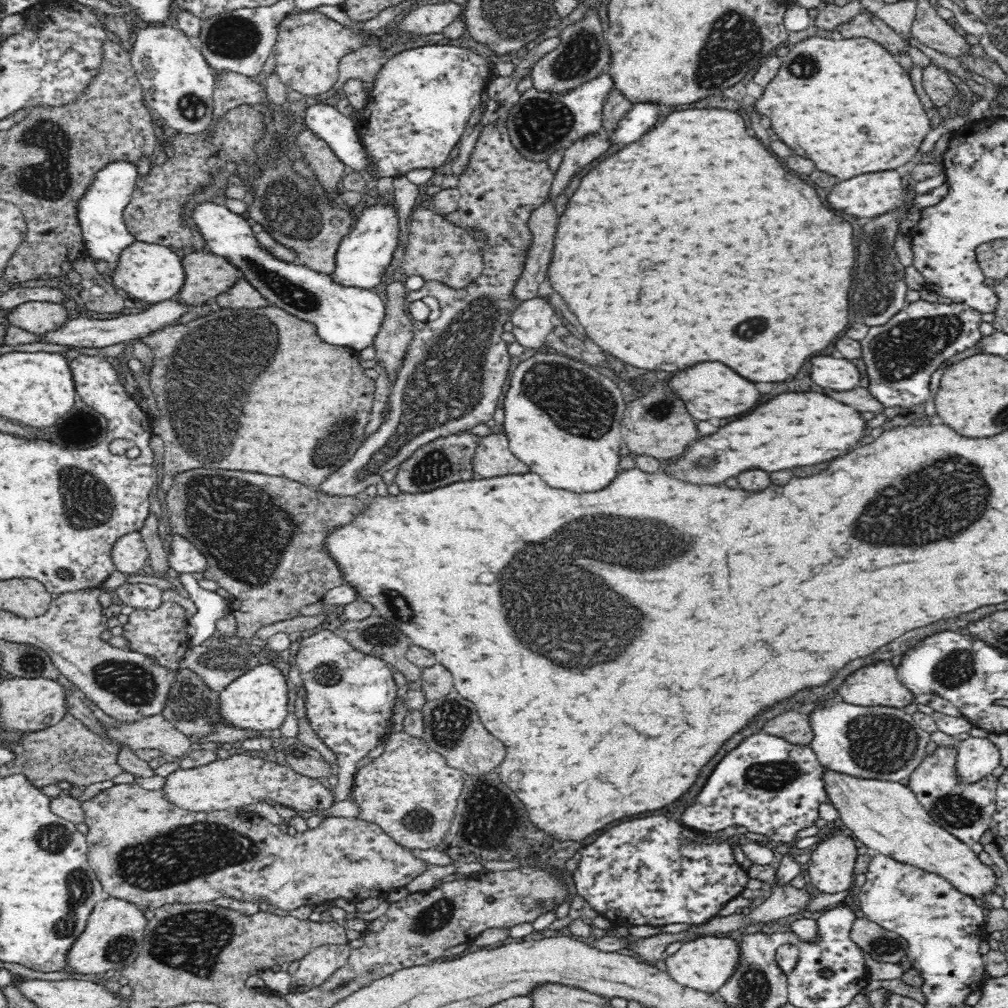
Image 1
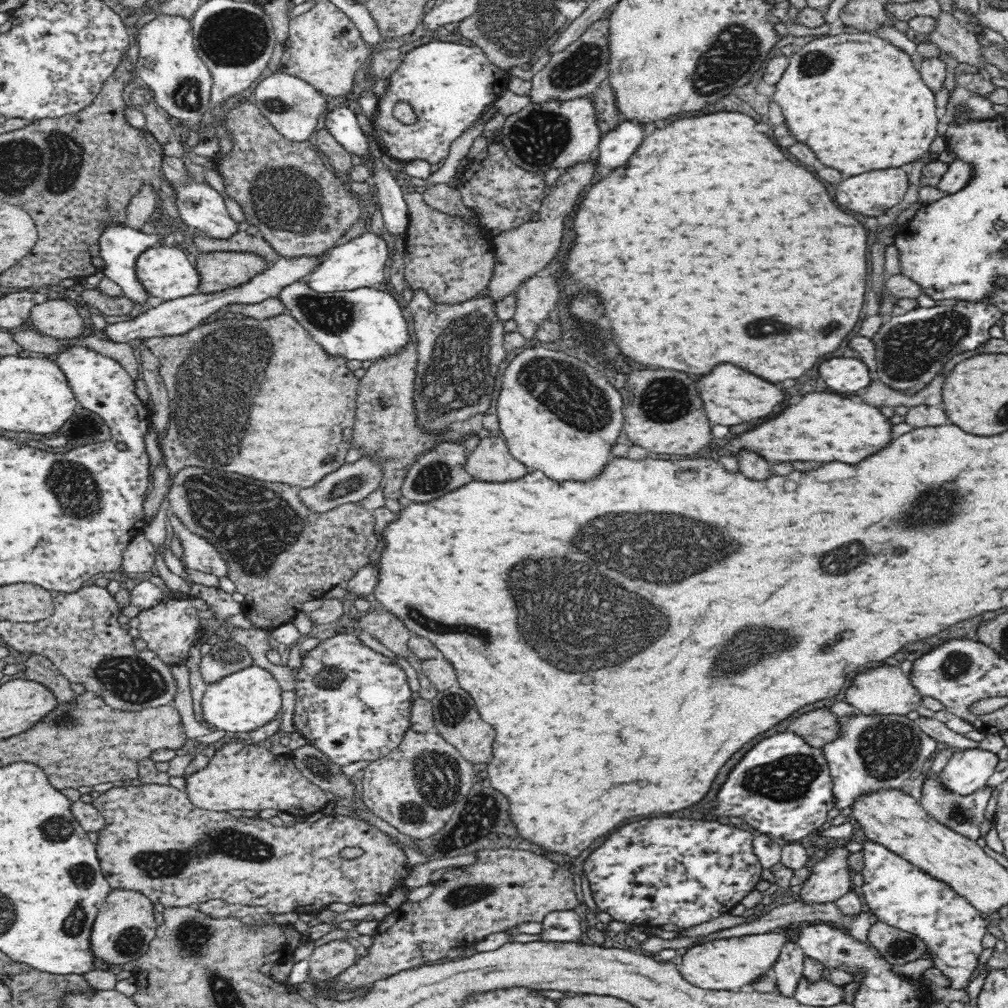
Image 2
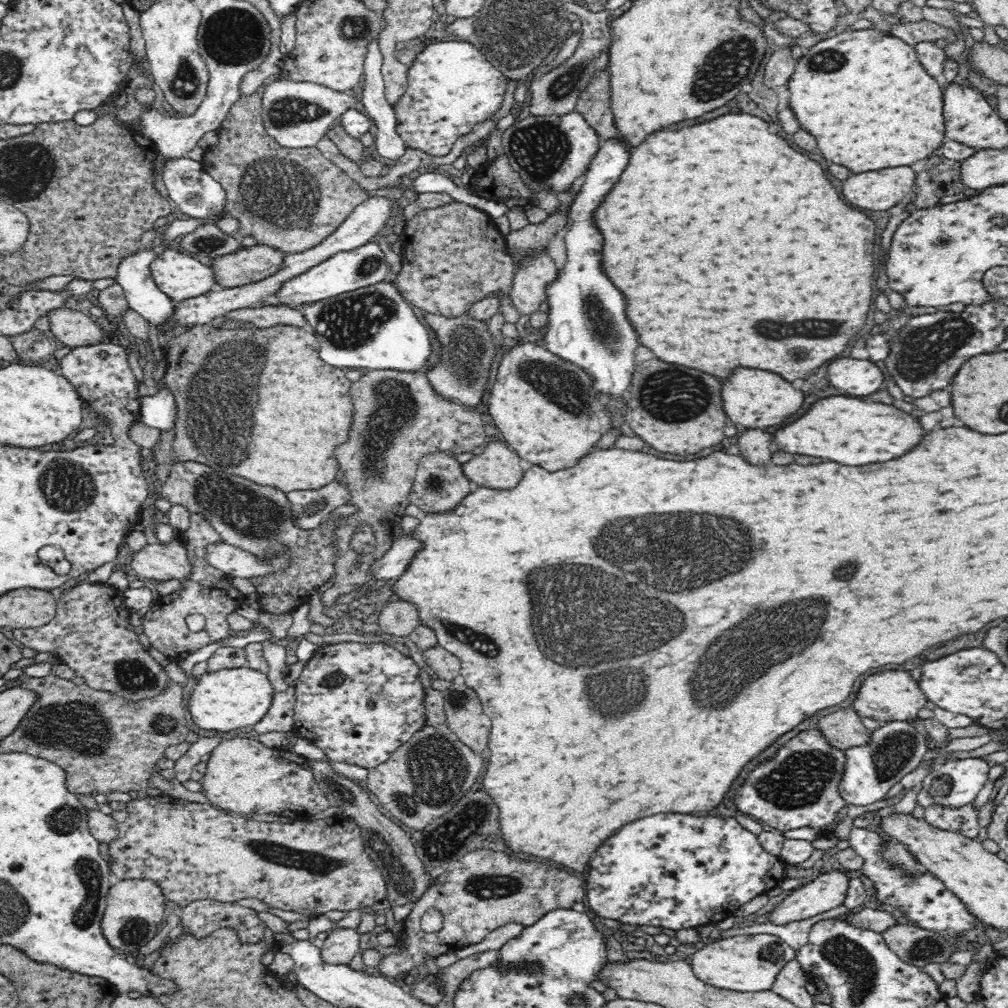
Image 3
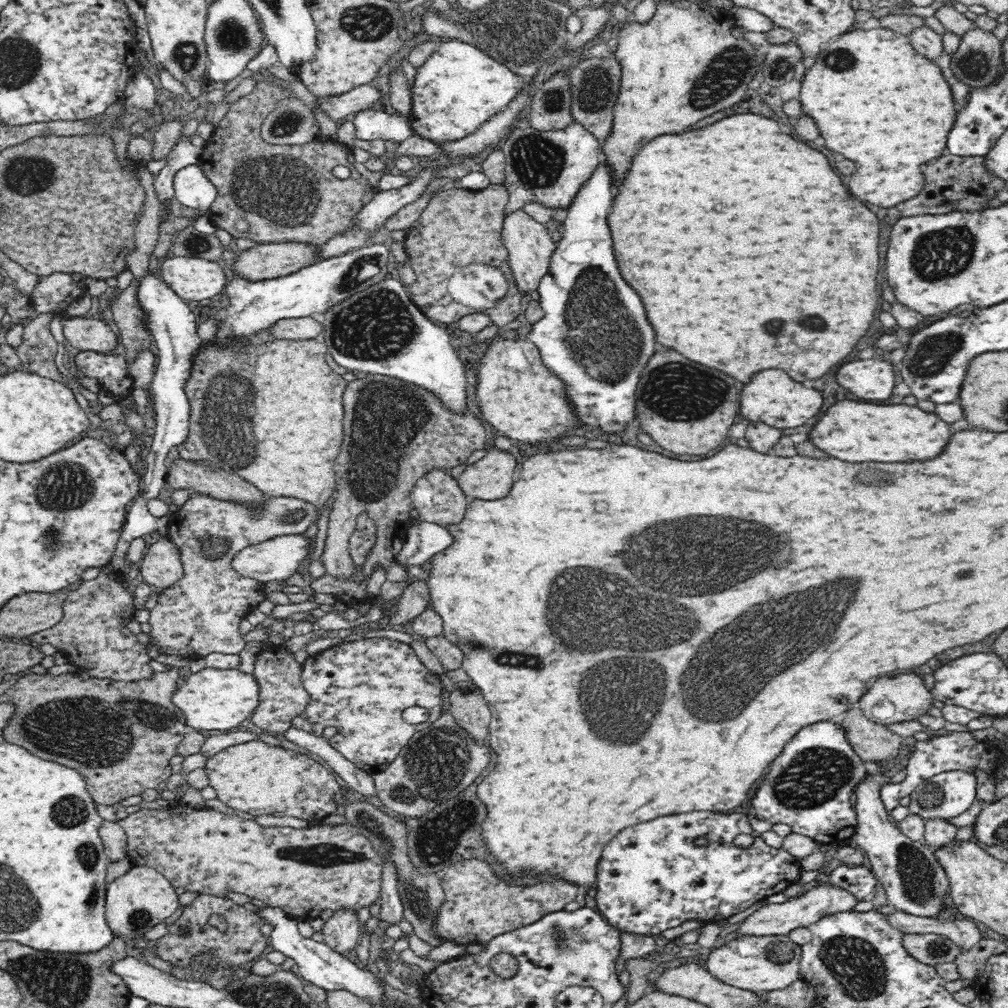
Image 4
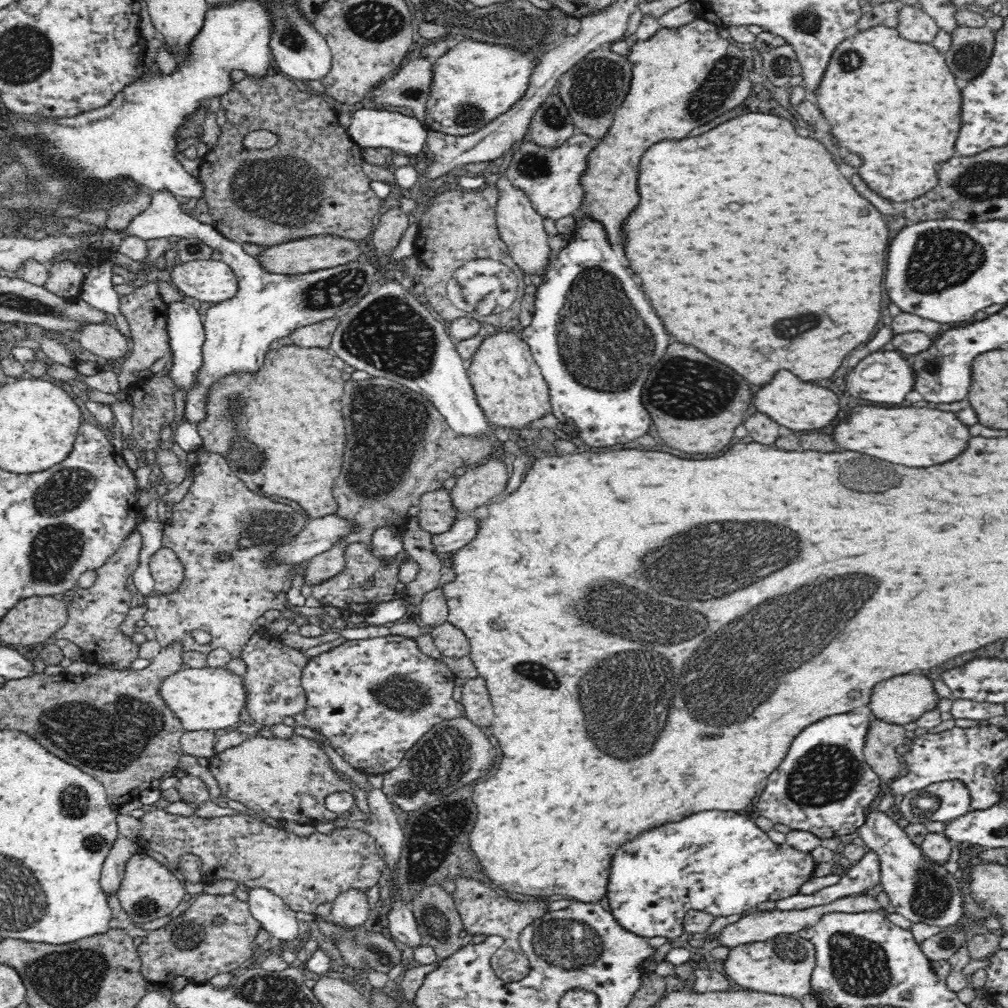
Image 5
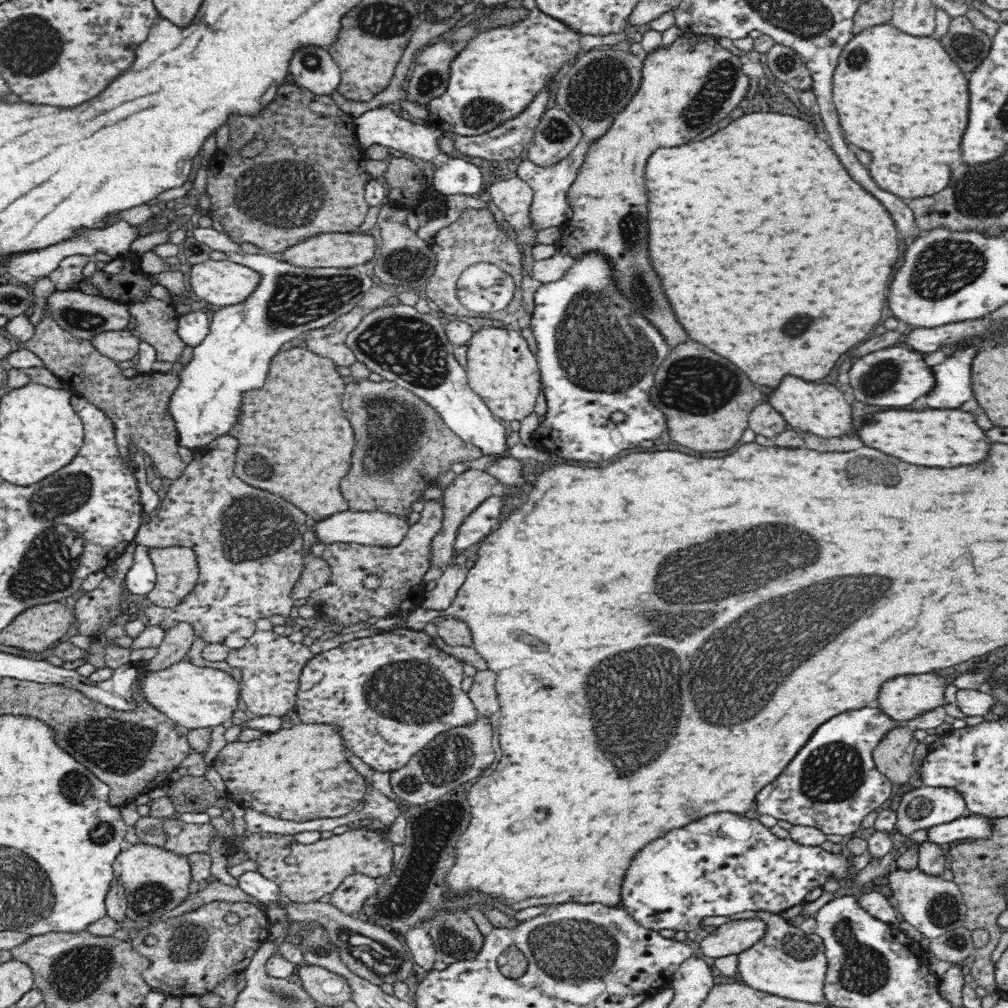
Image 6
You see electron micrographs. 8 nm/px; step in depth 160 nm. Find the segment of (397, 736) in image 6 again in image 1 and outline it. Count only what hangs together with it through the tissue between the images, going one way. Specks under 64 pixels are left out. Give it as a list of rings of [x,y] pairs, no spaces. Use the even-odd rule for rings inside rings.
[[[328,629],[300,639],[294,659],[306,692],[306,720],[322,744],[336,756],[334,768],[339,782],[334,789],[333,804],[352,799],[358,762],[392,732],[398,702],[393,670],[382,657],[358,650],[348,639]]]

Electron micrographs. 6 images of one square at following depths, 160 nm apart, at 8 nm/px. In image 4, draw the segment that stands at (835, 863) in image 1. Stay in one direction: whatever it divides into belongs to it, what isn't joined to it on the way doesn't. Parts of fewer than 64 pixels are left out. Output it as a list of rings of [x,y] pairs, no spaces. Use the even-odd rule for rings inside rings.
[[[828,884],[807,887],[802,894],[786,903],[768,903],[740,922],[732,936],[780,936],[786,937],[798,928],[806,928],[837,912],[848,912],[856,908],[859,899],[844,889],[830,887]]]

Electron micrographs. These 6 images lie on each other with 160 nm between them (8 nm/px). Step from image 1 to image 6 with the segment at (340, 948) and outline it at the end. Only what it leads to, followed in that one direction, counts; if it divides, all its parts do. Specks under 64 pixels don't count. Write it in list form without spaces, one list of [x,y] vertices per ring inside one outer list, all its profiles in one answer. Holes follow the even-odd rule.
[[[361,872],[345,876],[342,884],[332,892],[331,903],[345,914],[354,915],[362,902],[374,894],[380,879]]]

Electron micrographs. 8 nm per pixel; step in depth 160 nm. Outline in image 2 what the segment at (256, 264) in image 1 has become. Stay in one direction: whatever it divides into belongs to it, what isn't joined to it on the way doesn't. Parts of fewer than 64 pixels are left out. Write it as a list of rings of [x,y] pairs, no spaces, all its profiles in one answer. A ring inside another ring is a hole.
[[[164,156],[161,162],[163,178],[176,192],[176,206],[180,218],[194,230],[208,233],[214,238],[224,238],[238,231],[238,223],[228,214],[224,196],[214,190],[208,182],[198,182],[196,176],[190,172],[188,161],[185,158]],[[300,280],[299,282],[293,283],[291,286],[284,288],[281,291],[280,300],[283,301],[283,304],[292,312],[293,317],[296,321],[298,321],[306,331],[313,336],[315,342],[322,348],[322,351],[326,353],[326,355],[331,356],[332,358],[342,358],[344,360],[360,360],[360,362],[366,362],[366,360],[370,360],[370,362],[376,363],[378,360],[390,358],[390,356],[398,356],[402,355],[407,348],[413,344],[412,342],[412,332],[410,332],[410,326],[408,326],[408,322],[404,319],[404,312],[402,312],[402,306],[398,304],[398,300],[394,298],[391,291],[376,290],[376,288],[358,288],[350,291],[338,291],[338,292],[324,292],[324,293],[316,293],[314,291],[310,291],[310,288],[307,288],[306,282],[304,280]]]

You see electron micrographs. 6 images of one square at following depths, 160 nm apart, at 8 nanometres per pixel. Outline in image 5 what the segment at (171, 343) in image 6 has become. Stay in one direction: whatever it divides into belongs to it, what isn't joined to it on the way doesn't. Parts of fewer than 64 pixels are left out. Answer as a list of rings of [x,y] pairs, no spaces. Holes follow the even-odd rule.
[[[146,281],[141,287],[136,288],[132,294],[122,296],[119,312],[126,319],[132,341],[132,353],[120,364],[120,372],[118,380],[121,389],[125,389],[129,384],[134,384],[137,373],[148,370],[156,360],[160,360],[162,356],[171,355],[169,333],[166,330],[166,321],[168,317],[168,304],[164,302],[162,296],[158,292],[158,288],[154,282]]]

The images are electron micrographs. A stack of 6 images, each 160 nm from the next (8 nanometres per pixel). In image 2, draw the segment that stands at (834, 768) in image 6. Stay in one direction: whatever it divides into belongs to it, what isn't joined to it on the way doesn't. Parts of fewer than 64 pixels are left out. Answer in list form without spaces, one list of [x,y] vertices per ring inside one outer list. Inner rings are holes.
[[[786,731],[764,740],[759,739],[739,764],[730,774],[730,780],[718,792],[718,802],[714,809],[709,810],[709,818],[727,821],[731,817],[740,817],[744,819],[746,828],[752,827],[757,834],[774,835],[788,842],[800,842],[800,839],[829,821],[828,812],[837,808],[826,753],[808,744],[798,733]]]

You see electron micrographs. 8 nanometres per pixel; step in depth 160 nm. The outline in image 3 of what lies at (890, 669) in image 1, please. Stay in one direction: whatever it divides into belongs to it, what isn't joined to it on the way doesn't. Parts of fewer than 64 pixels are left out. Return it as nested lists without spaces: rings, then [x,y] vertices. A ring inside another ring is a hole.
[[[886,670],[882,674],[874,673],[862,682],[852,708],[862,718],[874,718],[881,724],[894,721],[910,721],[928,704],[924,691],[918,681],[914,680],[908,671]]]

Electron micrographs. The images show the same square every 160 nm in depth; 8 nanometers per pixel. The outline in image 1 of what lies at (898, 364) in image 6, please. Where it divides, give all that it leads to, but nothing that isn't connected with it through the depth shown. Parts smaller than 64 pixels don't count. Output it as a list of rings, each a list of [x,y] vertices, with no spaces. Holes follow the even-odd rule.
[[[816,356],[812,360],[812,364],[814,364],[812,380],[816,387],[842,392],[843,390],[852,390],[860,384],[862,376],[860,376],[858,366],[842,356],[840,358]]]

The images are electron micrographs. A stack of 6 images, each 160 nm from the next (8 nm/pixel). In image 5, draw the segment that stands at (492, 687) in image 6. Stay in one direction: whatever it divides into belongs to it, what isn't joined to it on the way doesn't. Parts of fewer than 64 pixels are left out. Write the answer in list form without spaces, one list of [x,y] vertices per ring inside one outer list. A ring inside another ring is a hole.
[[[482,675],[468,679],[462,686],[461,702],[466,707],[465,716],[477,725],[486,728],[494,720],[492,699],[486,679]]]

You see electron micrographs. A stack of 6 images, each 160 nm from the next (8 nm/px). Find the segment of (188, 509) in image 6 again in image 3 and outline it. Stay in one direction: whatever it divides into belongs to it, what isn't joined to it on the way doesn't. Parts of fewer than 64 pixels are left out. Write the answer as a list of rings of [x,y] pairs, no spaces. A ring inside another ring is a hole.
[[[334,480],[324,488],[314,491],[285,493],[290,503],[291,519],[300,530],[314,530],[328,518],[334,508],[346,504],[349,492],[345,481]],[[204,512],[192,513],[189,516],[190,526],[182,532],[184,549],[187,553],[190,572],[181,580],[179,587],[165,599],[159,599],[152,603],[149,611],[142,616],[143,633],[149,639],[151,646],[157,648],[171,659],[180,659],[204,648],[210,644],[226,642],[230,634],[228,616],[236,613],[242,604],[246,604],[244,592],[234,586],[234,575],[228,574],[214,567],[209,561],[209,548],[216,544],[224,543],[222,535],[217,528],[210,523],[209,517]],[[190,614],[202,614],[205,618],[205,626],[199,632],[192,632],[188,628],[186,618]]]

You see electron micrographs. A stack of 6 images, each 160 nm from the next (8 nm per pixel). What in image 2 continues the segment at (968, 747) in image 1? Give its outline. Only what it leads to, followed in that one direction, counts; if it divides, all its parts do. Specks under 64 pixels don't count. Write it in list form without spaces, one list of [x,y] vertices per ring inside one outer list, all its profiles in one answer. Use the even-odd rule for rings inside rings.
[[[955,750],[952,758],[937,774],[938,781],[950,795],[968,797],[987,786],[998,763],[997,754],[988,750]]]

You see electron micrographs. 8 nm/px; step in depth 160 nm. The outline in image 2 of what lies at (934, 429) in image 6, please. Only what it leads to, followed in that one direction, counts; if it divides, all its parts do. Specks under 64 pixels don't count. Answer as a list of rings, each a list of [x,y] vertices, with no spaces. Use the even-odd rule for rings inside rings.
[[[812,392],[804,396],[796,406],[786,408],[782,416],[768,420],[766,424],[758,426],[756,430],[748,432],[744,438],[734,440],[732,450],[736,452],[740,446],[750,446],[758,454],[762,454],[768,460],[818,460],[818,462],[846,462],[846,464],[860,464],[864,458],[878,454],[880,450],[890,447],[894,440],[894,424],[880,412],[880,408],[864,404],[862,400],[854,402],[848,398],[842,398],[838,394],[822,394],[822,392]]]

